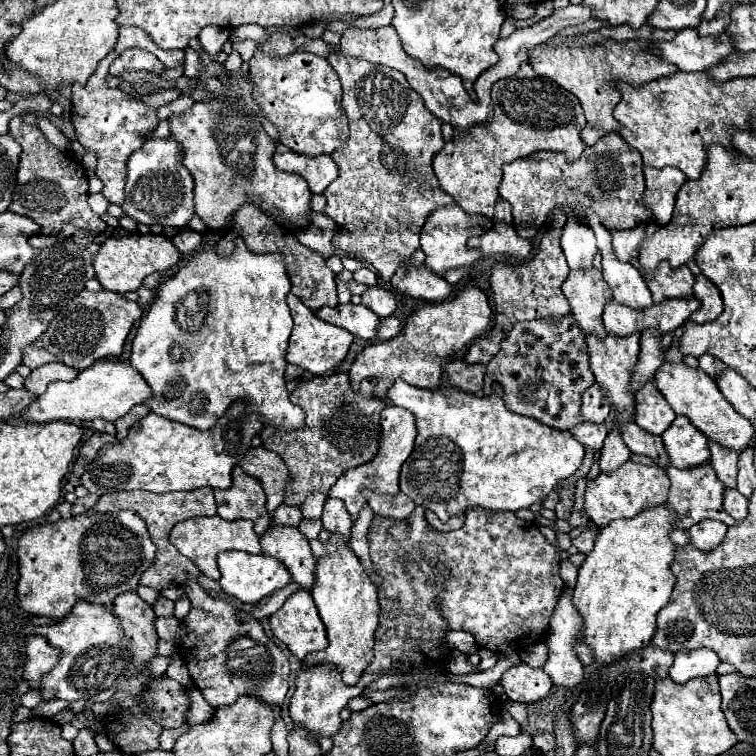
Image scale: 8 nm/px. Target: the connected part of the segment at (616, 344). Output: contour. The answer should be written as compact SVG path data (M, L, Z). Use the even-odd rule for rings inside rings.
M587 334L585 342L589 346L589 356L591 356L591 370L595 374L595 382L601 384L607 392L607 398L615 410L635 410L635 396L629 392L629 382L631 382L631 372L633 366L637 364L639 356L639 334L629 334L625 338L607 334L605 338L599 338L595 334Z

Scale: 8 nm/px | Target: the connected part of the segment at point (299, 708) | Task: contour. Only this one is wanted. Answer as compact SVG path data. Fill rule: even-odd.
M331 664L301 666L297 680L295 680L297 688L295 688L291 704L289 704L289 714L291 714L293 722L305 726L313 734L313 738L317 738L317 734L333 736L341 728L341 716L339 714L347 706L347 702L355 696L361 696L365 686L377 678L379 678L379 674L363 674L355 686L347 686L341 680L341 670L337 666L331 666Z

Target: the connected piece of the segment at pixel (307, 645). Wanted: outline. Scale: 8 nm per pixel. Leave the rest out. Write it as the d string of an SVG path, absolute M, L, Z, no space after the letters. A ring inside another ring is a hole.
M297 590L271 614L271 630L299 660L327 648L327 632L309 590Z

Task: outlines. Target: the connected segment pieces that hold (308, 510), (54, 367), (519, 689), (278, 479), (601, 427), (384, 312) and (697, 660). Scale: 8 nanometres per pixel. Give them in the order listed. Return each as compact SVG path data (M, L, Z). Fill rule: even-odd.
M313 492L313 494L309 494L309 496L305 498L305 502L303 502L299 508L301 508L301 512L303 512L305 518L313 518L313 520L317 520L317 518L321 516L321 510L323 510L325 500L327 500L325 494L321 494L321 492Z
M45 364L41 368L31 370L31 374L25 378L25 388L29 392L33 392L35 396L43 394L47 390L47 386L55 380L73 380L79 374L79 370L73 370L69 366L61 366L61 364Z
M517 664L501 676L501 686L511 700L531 704L543 700L549 694L553 682L549 674L545 674L541 668Z
M251 448L241 460L239 466L253 478L259 478L267 494L267 512L273 518L273 510L283 502L285 486L289 484L289 468L279 454L265 448Z
M581 422L571 430L573 438L577 438L583 446L589 446L593 450L599 450L603 446L603 440L607 436L605 424L593 424L593 422Z
M381 286L369 288L361 296L361 304L367 306L369 310L373 310L379 318L389 318L395 312L395 298L393 298L393 294L389 290L381 288Z
M709 648L679 650L669 668L669 676L675 682L683 684L683 682L689 682L691 678L713 674L717 670L717 666L719 666L719 658Z

